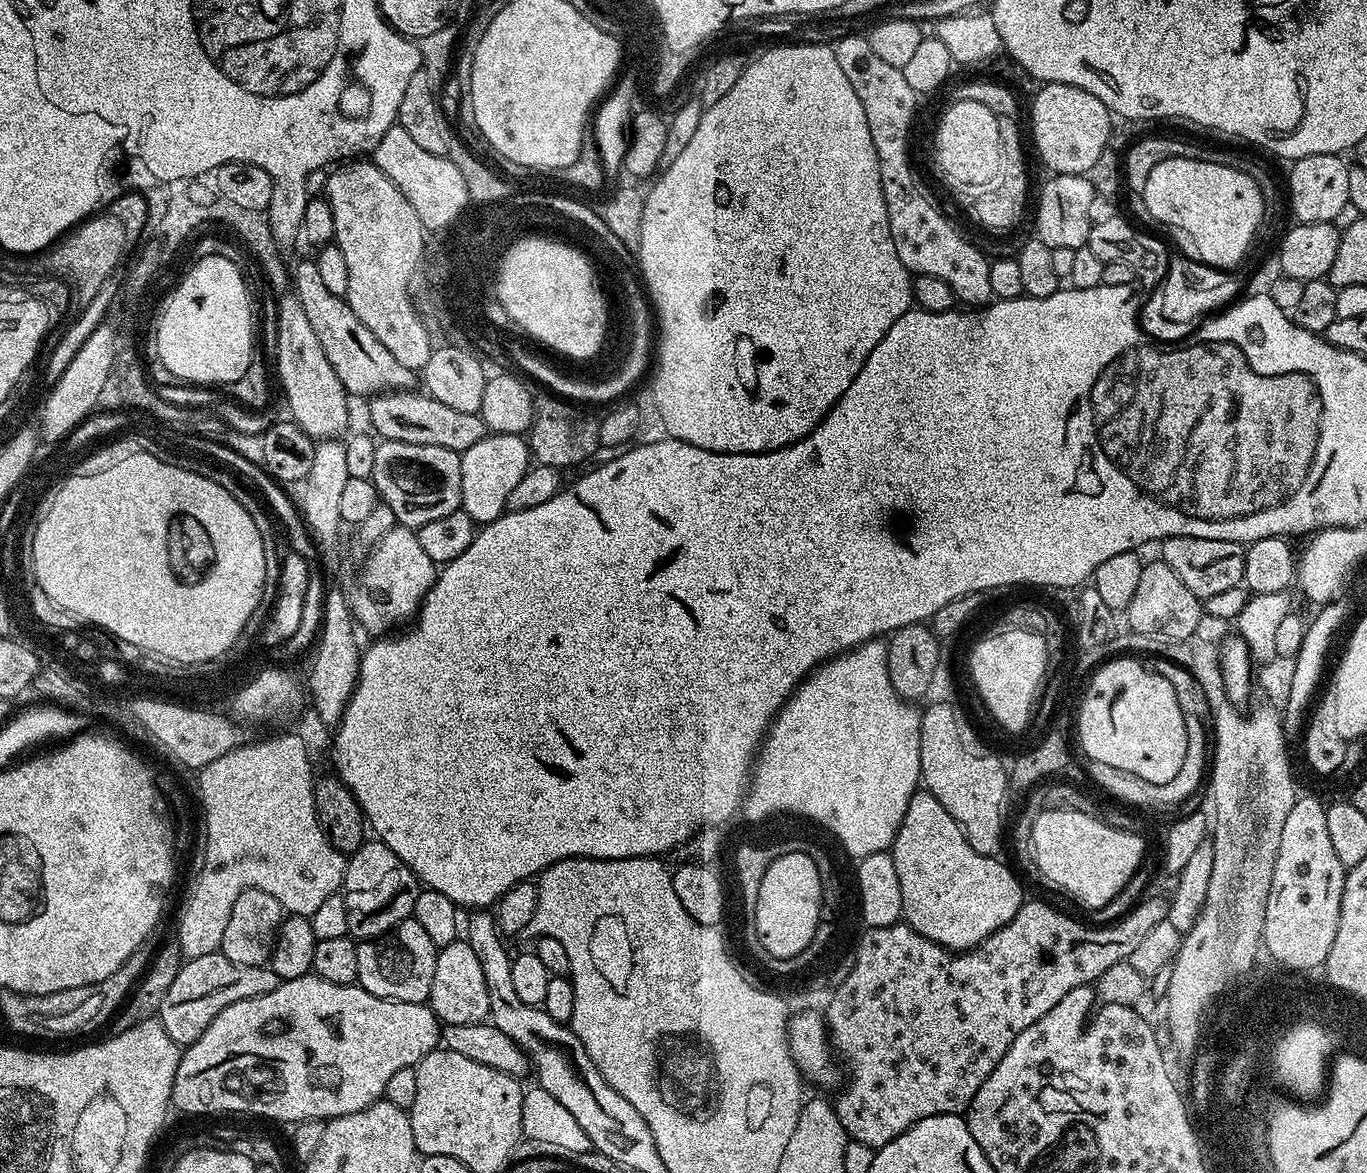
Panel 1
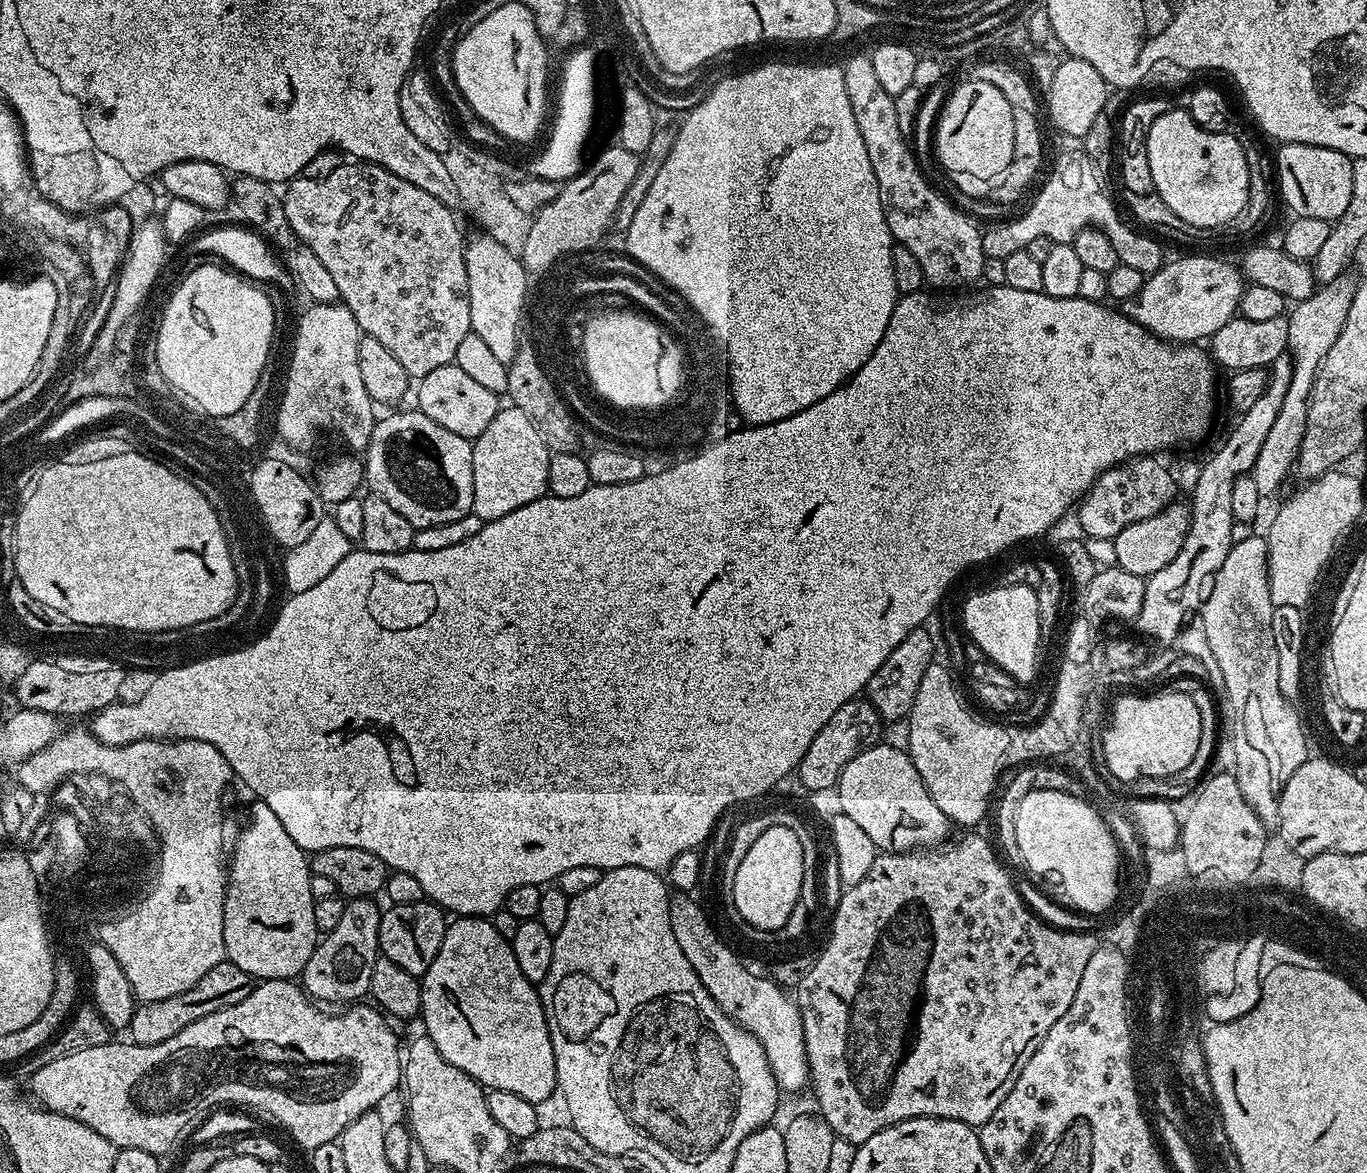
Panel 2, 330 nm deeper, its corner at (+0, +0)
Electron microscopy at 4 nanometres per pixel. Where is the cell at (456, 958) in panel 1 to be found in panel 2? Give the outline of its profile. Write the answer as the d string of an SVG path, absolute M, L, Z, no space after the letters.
M461 916L449 923L434 962L430 962L420 980L423 1031L450 1066L458 1066L458 1070L470 1074L470 1078L477 1080L485 1089L506 1090L540 1106L543 1100L551 1098L552 1092L554 1096L558 1088L548 1019L537 985L530 983L526 974L522 974L509 937L505 933L503 936L492 922L479 916Z

